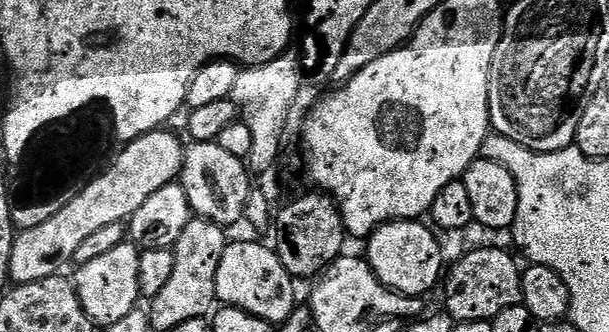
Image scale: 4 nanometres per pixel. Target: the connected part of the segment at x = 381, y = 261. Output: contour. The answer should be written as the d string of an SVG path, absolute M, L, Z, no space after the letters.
M410 219L384 223L370 235L365 243L367 246L365 258L375 276L386 287L399 291L402 295L426 296L426 291L433 290L438 283L440 286L441 276L445 271L443 251L439 248L438 241L435 240L436 232L426 222L424 223Z

